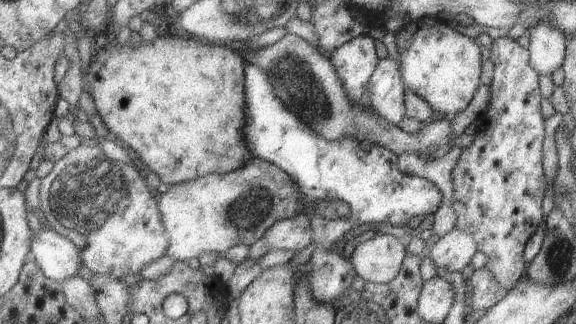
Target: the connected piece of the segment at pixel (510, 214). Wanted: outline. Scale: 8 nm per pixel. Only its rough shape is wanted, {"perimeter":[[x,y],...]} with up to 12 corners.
{"perimeter":[[492,40],[491,99],[451,170],[455,230],[500,290],[542,221],[527,49]]}

